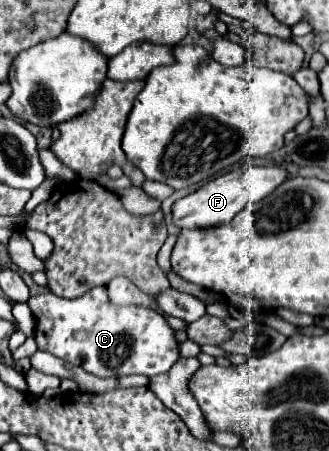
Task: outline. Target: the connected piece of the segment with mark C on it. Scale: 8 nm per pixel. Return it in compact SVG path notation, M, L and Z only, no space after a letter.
M96 286L72 300L46 292L30 296L28 304L36 320L34 340L38 350L82 366L98 378L118 378L118 374L156 376L168 372L180 358L176 334L162 314L144 306L116 306L110 302L106 286Z

